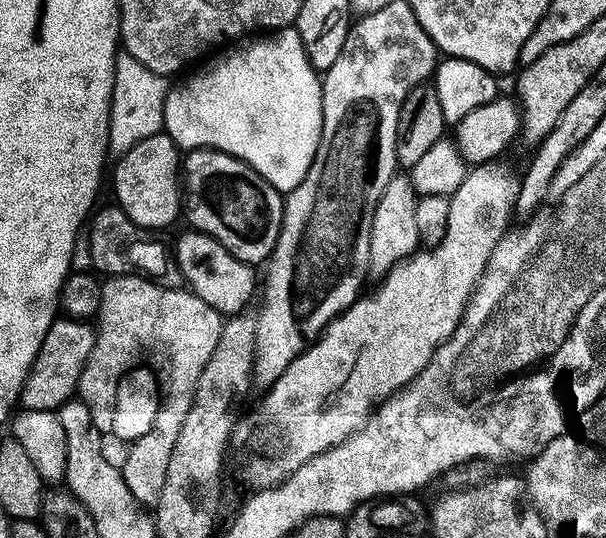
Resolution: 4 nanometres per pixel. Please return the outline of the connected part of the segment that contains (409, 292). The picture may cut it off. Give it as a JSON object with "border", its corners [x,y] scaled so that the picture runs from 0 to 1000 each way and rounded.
{"border":[[[814,299],[809,303],[784,305],[774,316],[771,329],[762,336],[762,344],[756,344],[756,351],[739,370],[743,381],[743,396],[739,398],[739,416],[736,418],[736,433],[731,448],[721,459],[708,459],[695,463],[685,474],[668,481],[658,489],[650,502],[642,504],[639,511],[625,520],[627,530],[620,541],[596,546],[586,563],[581,563],[556,589],[541,602],[540,612],[528,621],[526,630],[518,638],[510,638],[502,647],[502,654],[477,678],[472,693],[465,693],[465,701],[459,701],[459,708],[452,708],[447,719],[434,729],[436,736],[429,742],[429,751],[389,788],[389,799],[383,805],[381,829],[389,838],[389,853],[398,861],[396,875],[403,881],[406,896],[416,903],[416,909],[441,909],[455,905],[465,894],[472,894],[492,872],[498,872],[498,864],[505,864],[505,857],[512,857],[518,849],[525,849],[531,842],[538,842],[545,835],[551,835],[564,820],[576,816],[586,801],[596,801],[601,788],[614,766],[627,755],[629,749],[652,734],[655,727],[662,727],[677,708],[683,708],[683,701],[690,701],[690,693],[696,693],[696,686],[703,686],[703,678],[710,671],[710,664],[716,664],[716,656],[726,643],[734,638],[749,619],[749,612],[756,612],[759,593],[766,587],[772,561],[779,556],[785,532],[792,528],[795,507],[802,500],[802,493],[809,485],[809,478],[815,470],[815,463],[822,455],[822,448],[832,442],[840,428],[838,413],[848,407],[848,387],[851,381],[851,359],[855,353],[853,327],[845,327],[842,312],[832,305],[832,299]]]}

